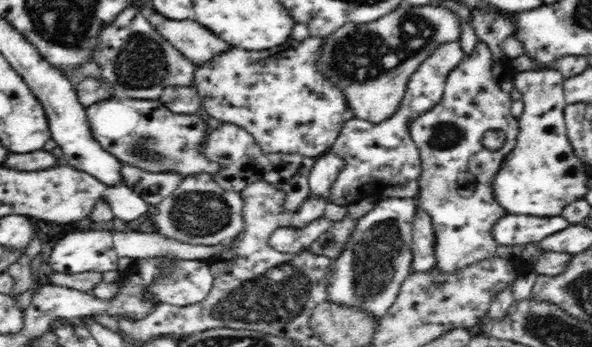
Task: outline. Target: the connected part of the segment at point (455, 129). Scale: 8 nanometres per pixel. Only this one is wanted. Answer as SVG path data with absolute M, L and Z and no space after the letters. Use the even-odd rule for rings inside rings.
M478 42L476 49L465 56L450 71L442 99L430 110L414 117L408 125L408 133L419 149L421 174L417 201L432 218L434 236L436 236L436 268L442 272L454 272L478 261L495 256L499 247L494 240L494 225L507 211L497 201L493 190L493 181L501 168L503 159L514 149L519 134L518 119L510 112L513 102L510 92L515 71L506 62L492 60L492 52L484 42ZM488 129L502 129L506 133L506 143L500 151L490 151L482 146L482 137Z

